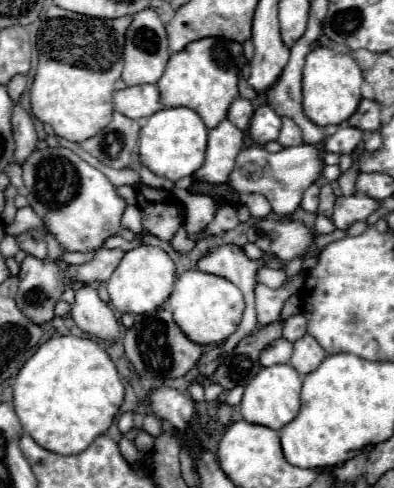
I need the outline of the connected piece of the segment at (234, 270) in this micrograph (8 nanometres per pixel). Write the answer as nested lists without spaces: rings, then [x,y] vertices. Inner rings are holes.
[[[237,245],[217,247],[211,253],[207,253],[203,259],[199,259],[199,263],[197,263],[199,271],[225,277],[227,281],[231,281],[233,285],[237,285],[241,289],[247,307],[245,307],[241,325],[235,331],[235,335],[239,339],[243,339],[245,335],[249,335],[257,327],[257,321],[255,321],[255,285],[257,285],[257,271],[263,265],[265,263],[261,259],[249,259],[243,253],[243,249]]]

